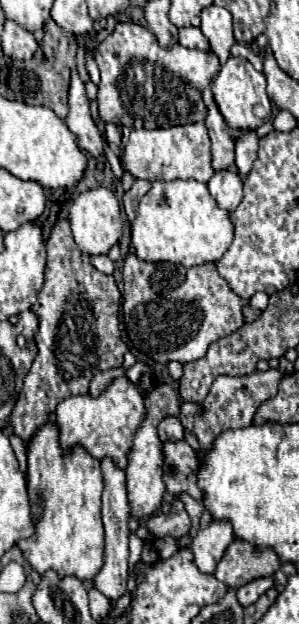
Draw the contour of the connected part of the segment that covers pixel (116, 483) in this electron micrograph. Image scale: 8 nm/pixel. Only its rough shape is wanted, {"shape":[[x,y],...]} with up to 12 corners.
{"shape":[[102,458],[106,556],[92,586],[126,594],[128,498],[124,472]]}

